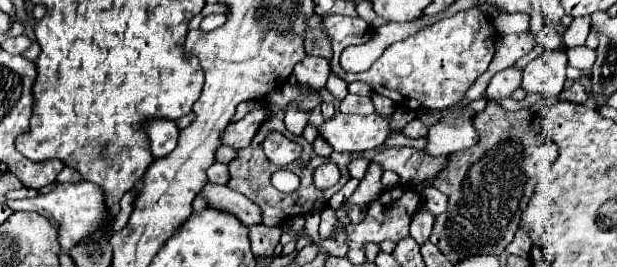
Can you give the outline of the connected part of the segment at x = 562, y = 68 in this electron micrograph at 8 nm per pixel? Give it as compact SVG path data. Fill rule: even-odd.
M546 50L524 68L522 88L526 92L540 92L548 98L558 96L566 82L568 58L562 50Z

